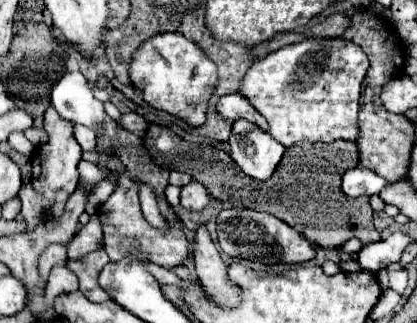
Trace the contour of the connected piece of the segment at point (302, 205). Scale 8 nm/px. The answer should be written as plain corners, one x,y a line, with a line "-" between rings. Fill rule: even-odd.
152,124
144,136
146,148
156,164
168,168
168,170
180,170
188,172
194,180
204,184
208,192
218,198
226,200
236,208
252,208
258,212
268,212
286,224
290,224
294,230
302,232
312,244
318,244
322,248
338,248
344,244
342,240
350,240
358,230
362,230
362,222
370,222
372,208
366,196
360,198
348,198
340,190
340,180
348,168
358,166
358,148
356,142
346,140
334,140
330,144
308,144
300,142
290,148
286,148
276,172
260,182
256,178
246,176
230,158
228,152
212,146
212,144
192,144
176,136
169,128
-
346,226
350,232
344,232
340,236
340,228

